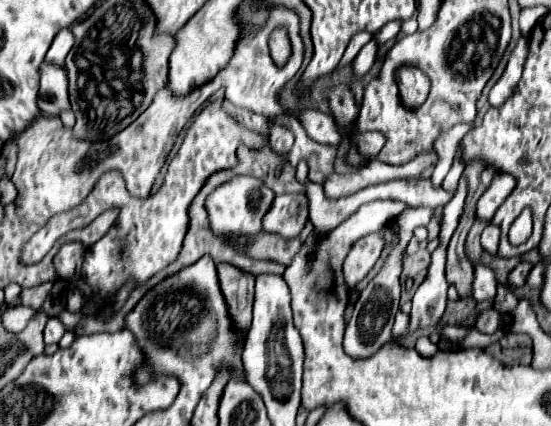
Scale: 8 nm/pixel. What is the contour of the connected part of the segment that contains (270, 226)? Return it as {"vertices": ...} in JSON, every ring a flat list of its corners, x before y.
{"vertices":[[304,193,276,195,272,201,272,209,268,209,268,215,264,215,262,229,268,233,282,235,284,239,292,239,298,237,306,219,308,199]]}

